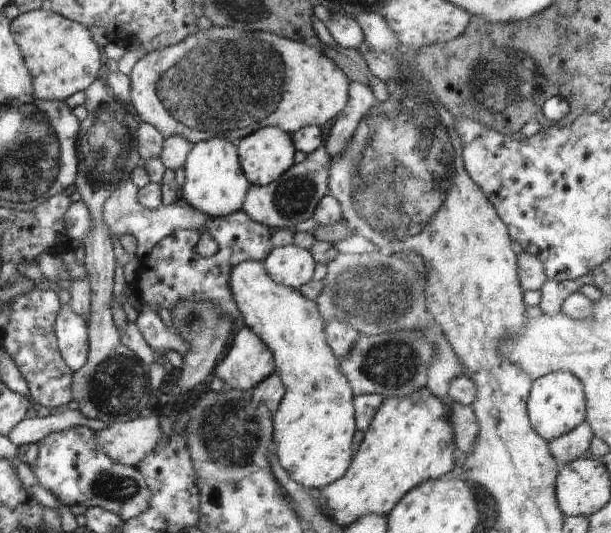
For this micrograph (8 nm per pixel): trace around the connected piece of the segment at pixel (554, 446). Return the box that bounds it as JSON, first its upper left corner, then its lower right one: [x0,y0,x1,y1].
[548,421,593,468]

